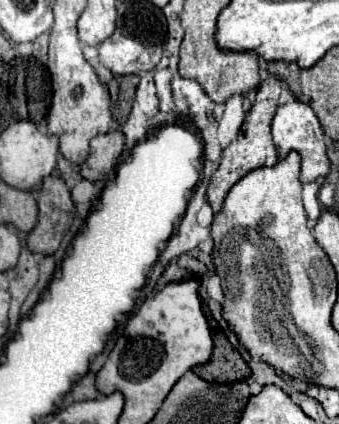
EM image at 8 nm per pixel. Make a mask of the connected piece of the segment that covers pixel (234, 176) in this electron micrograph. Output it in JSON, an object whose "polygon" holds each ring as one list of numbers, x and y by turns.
{"polygon":[[268,76,258,88,256,102,252,104,250,112,246,114,246,118,244,118,244,122,240,126,238,138,234,142,230,142,228,148,224,148,220,166,218,166,216,174,212,176,212,180,210,180,206,198,208,198,208,202,210,202,214,212,218,212,222,208,226,194,230,192,230,188,240,178,244,178,248,172,252,172,256,168,274,166,278,162,278,154,276,154,276,148,274,148,274,142,272,142,272,134,270,134,270,122,272,122,272,116,274,116,276,106,278,106,278,96,280,96,280,80,276,76]]}

